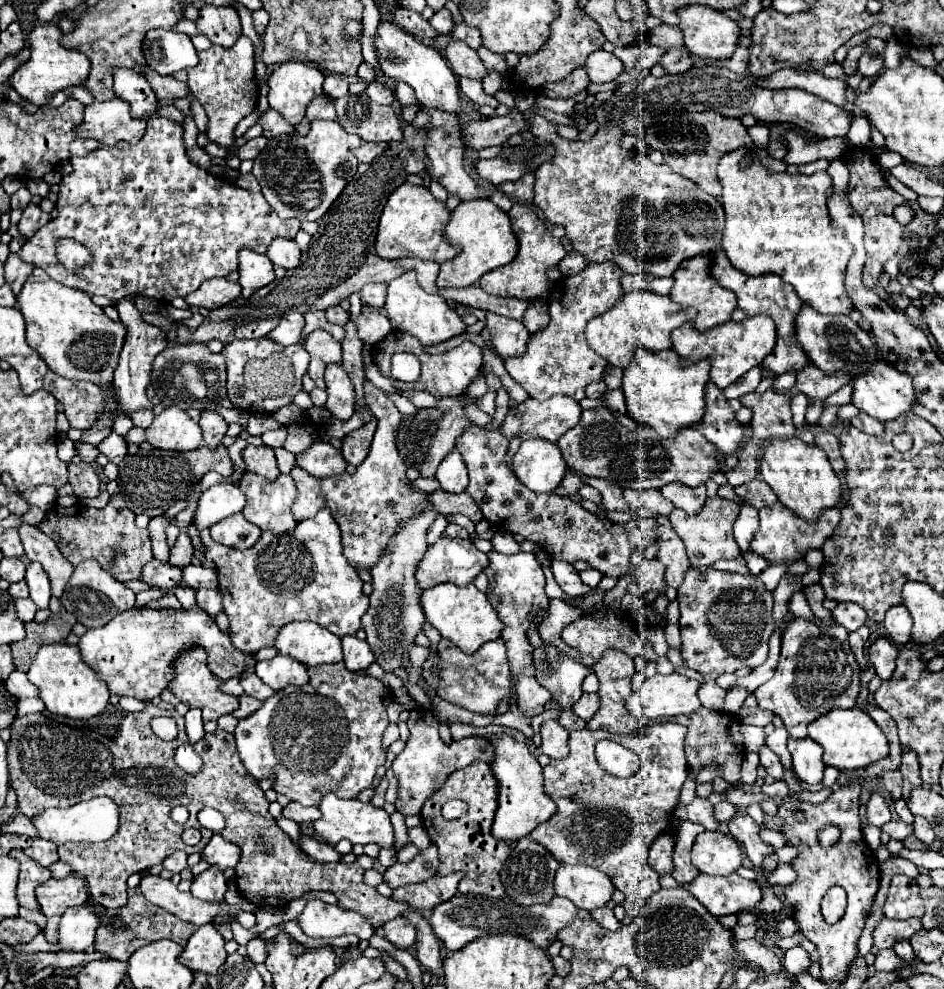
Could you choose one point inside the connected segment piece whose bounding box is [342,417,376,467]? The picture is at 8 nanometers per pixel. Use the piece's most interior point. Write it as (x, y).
(355, 446)

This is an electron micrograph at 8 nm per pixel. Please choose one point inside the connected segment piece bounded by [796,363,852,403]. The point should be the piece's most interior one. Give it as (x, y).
(816, 385)

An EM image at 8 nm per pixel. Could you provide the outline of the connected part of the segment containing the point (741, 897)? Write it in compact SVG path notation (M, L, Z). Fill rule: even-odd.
M700 873L690 885L684 885L684 889L688 889L714 917L738 915L740 911L754 913L762 899L760 885L736 873L728 877Z

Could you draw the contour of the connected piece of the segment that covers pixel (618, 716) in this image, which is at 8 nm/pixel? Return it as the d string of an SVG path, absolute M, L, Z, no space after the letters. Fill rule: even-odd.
M610 649L600 661L598 665L594 665L594 673L600 681L600 709L596 711L596 715L588 721L588 729L604 729L610 731L614 735L634 735L634 733L642 733L642 729L646 729L648 719L636 719L628 713L626 709L626 701L630 699L632 693L632 675L634 675L634 663L628 655Z

